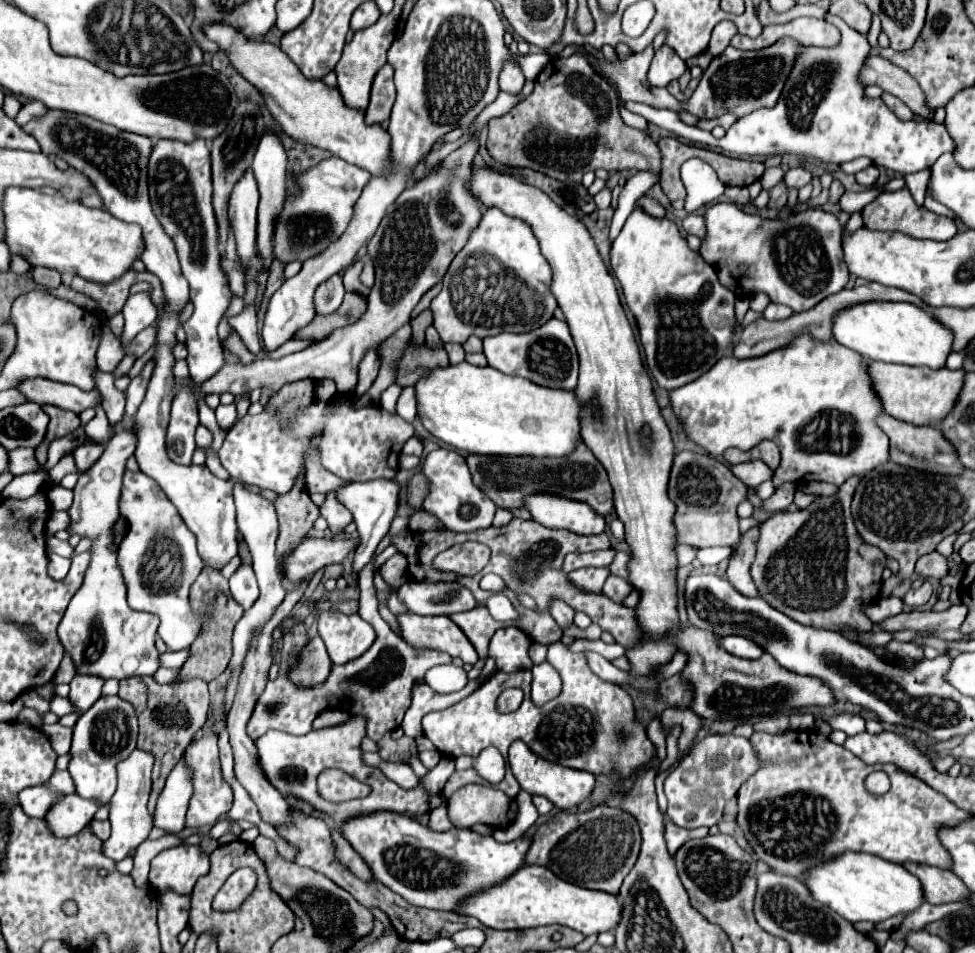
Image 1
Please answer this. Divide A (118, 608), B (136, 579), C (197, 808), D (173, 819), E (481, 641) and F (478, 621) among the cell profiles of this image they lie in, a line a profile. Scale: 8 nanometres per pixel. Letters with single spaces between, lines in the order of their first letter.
A
B
C
D
E F

